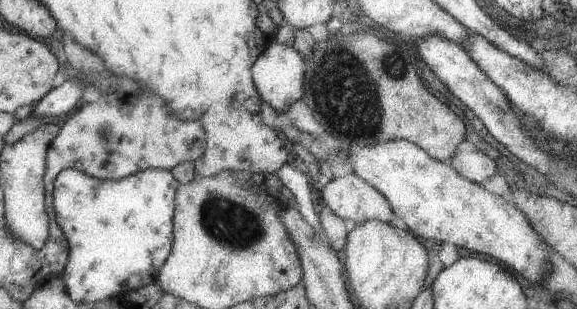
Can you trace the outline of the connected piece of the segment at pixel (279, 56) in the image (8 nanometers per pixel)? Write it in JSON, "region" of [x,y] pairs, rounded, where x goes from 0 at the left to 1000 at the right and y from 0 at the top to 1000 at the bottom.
{"region":[[[466,133],[464,152],[437,207],[433,243],[451,320],[461,327],[461,340],[468,340],[478,366],[485,366],[492,340],[513,327],[523,307],[527,197],[516,162]]]}

